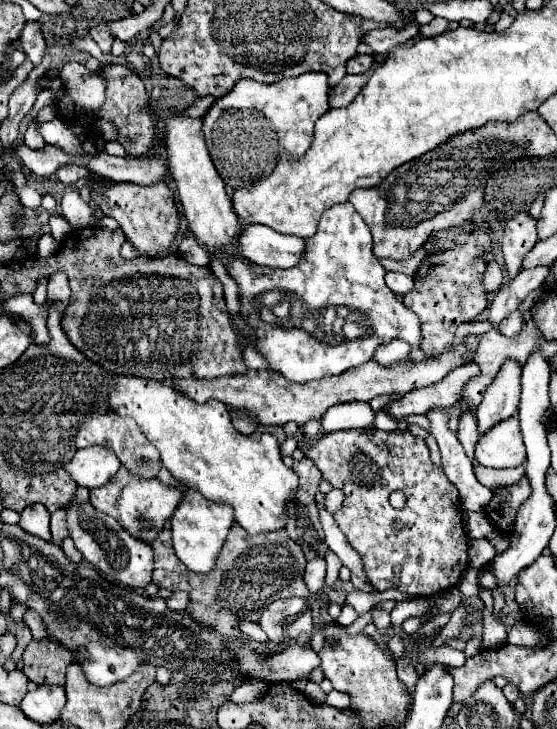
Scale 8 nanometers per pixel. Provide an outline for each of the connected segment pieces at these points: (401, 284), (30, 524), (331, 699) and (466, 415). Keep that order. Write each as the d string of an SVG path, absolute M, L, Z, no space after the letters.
M387 272L385 280L387 280L387 286L389 286L395 294L401 294L401 296L403 296L403 294L407 294L407 292L413 290L413 280L411 280L409 276L401 274L401 272Z
M33 504L29 508L25 508L21 512L21 520L19 520L19 526L33 534L33 536L39 536L43 540L51 540L51 532L49 532L49 512L45 506L41 504Z
M331 690L331 692L327 694L325 704L327 704L327 706L333 706L333 708L349 708L349 696L345 696L343 692Z
M465 410L465 412L461 414L457 436L459 436L459 442L463 444L465 452L467 452L467 454L473 458L473 462L475 462L473 450L475 450L475 444L477 444L477 440L479 440L479 432L477 432L477 418L475 418L475 412L473 412L473 410Z

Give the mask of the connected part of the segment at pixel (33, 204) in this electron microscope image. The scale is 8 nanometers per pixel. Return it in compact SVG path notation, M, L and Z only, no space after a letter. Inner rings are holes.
M13 188L13 192L17 194L19 202L21 202L25 208L33 210L33 208L39 208L39 206L41 206L41 194L39 194L35 188Z

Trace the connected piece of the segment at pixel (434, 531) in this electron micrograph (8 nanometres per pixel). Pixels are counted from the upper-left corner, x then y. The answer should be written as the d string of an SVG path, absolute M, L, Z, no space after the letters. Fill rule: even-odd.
M341 430L319 436L313 440L305 456L315 462L323 478L333 486L343 490L345 500L335 520L345 532L349 544L361 554L365 562L365 572L375 590L385 592L393 588L393 566L401 564L401 584L399 590L411 596L433 596L459 582L463 570L467 568L467 536L463 530L463 510L459 506L459 492L447 480L443 468L437 468L429 458L429 448L425 440L413 436L409 430L403 432L383 432L383 430ZM393 490L403 490L407 504L403 510L393 510L389 504L389 494ZM401 520L405 526L401 532L393 530L393 522Z

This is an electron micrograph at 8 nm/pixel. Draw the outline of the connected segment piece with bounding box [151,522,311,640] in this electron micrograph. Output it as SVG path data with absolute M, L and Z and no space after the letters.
M165 522L161 534L151 544L155 552L155 570L153 584L167 590L185 590L189 594L189 614L201 626L213 628L217 634L237 640L241 638L239 624L243 620L259 622L261 612L275 600L287 598L311 598L309 588L303 582L305 556L299 544L295 544L285 530L249 536L235 522L227 534L227 540L215 560L215 566L207 574L195 574L181 564L171 546L171 526Z

